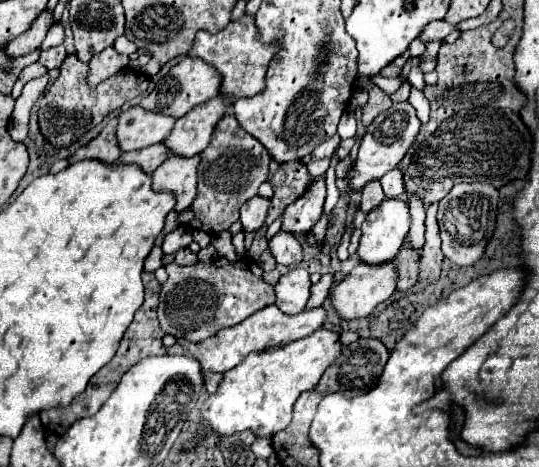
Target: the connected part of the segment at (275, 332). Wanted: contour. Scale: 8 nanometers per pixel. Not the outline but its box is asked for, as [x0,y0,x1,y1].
[178,304,326,374]

